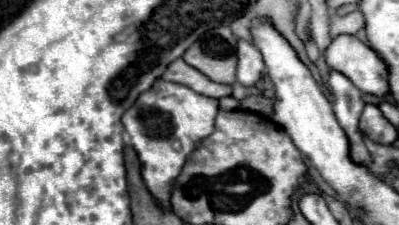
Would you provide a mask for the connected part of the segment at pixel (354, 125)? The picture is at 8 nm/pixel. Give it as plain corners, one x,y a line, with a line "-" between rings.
330,71
328,77
328,87
330,93
334,95
334,113
336,119
340,123
340,127
346,131
348,139
350,139
350,147
352,147
352,159
356,163
370,163
370,155
368,149
362,143
362,133
358,131
358,121
360,121
360,113
364,109
364,101
362,101
362,93
356,89
356,85
352,85
352,81
348,81
348,77
344,77
338,71

